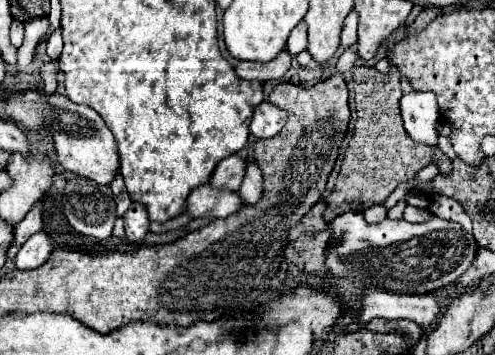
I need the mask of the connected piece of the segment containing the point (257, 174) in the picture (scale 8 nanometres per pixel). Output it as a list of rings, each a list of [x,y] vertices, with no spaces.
[[[247,163],[247,171],[241,183],[241,199],[247,199],[247,203],[255,203],[261,197],[261,171],[257,171],[255,163]]]

